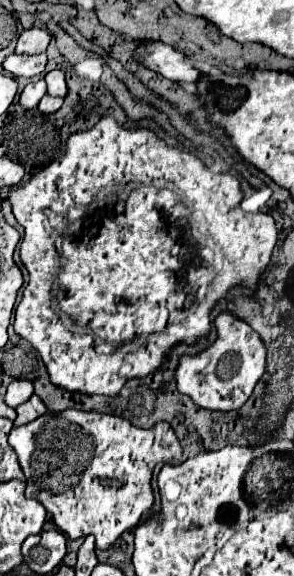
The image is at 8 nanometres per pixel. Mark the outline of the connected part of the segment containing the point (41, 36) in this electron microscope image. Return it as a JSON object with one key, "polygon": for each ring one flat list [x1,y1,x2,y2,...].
{"polygon":[[34,25,32,29,22,31,22,35,18,39,16,53,44,53,48,43,50,43,48,29]]}

